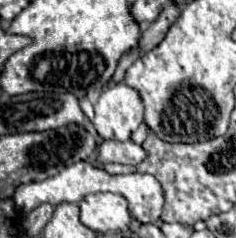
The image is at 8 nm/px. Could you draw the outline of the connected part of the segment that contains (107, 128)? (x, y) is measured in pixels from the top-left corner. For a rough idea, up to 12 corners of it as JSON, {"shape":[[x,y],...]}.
{"shape":[[105,86],[93,126],[105,140],[129,140],[143,122],[139,92]]}

